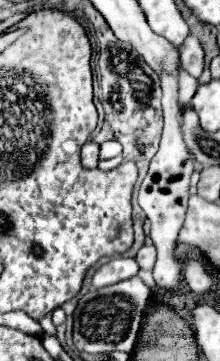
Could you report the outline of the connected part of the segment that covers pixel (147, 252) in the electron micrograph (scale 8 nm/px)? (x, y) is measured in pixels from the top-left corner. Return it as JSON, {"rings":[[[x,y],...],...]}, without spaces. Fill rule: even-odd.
{"rings":[[[144,245],[138,255],[136,255],[136,261],[142,269],[152,269],[154,267],[154,261],[156,261],[156,247],[154,245]]]}

